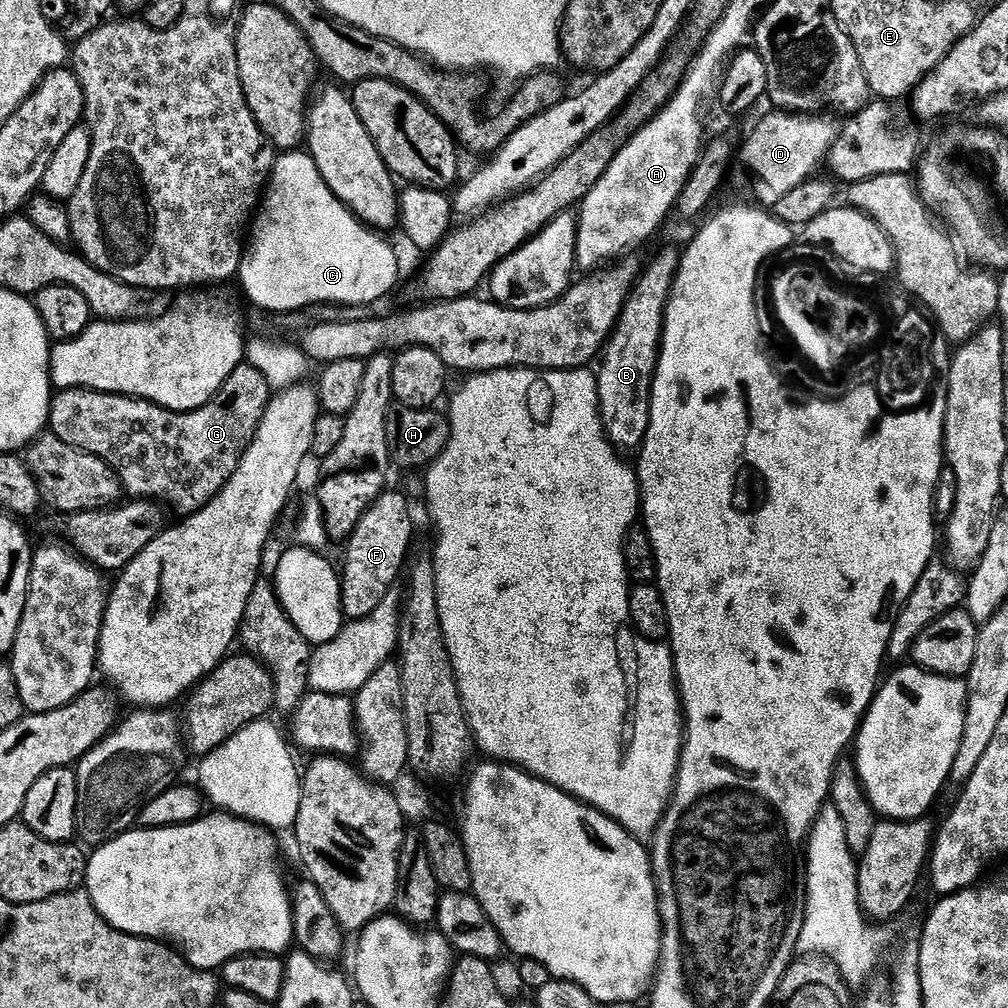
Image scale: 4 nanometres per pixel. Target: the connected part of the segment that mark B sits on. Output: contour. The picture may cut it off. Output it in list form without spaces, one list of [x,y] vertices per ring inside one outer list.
[[[664,250],[643,269],[635,287],[623,306],[620,317],[606,342],[597,369],[599,414],[604,433],[619,451],[637,451],[649,429],[649,406],[653,375],[660,357],[660,342],[664,332],[665,308],[676,281],[681,253]]]

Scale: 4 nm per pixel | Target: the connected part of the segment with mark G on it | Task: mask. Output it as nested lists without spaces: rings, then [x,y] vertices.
[[[245,362],[235,368],[230,378],[226,378],[215,398],[193,412],[171,412],[149,400],[118,396],[115,392],[66,388],[53,395],[48,422],[51,435],[106,461],[115,470],[129,497],[163,502],[177,512],[177,517],[187,518],[198,509],[205,508],[224,489],[258,430],[269,399],[268,380],[255,366]]]

